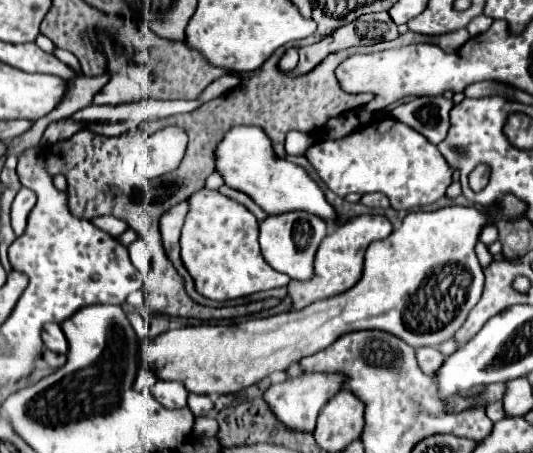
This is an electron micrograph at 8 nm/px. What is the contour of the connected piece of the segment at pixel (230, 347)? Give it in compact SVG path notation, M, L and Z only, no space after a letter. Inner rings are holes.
M447 206L435 212L409 212L401 226L387 238L371 242L365 252L365 270L361 280L343 294L319 300L303 310L289 310L269 318L253 318L233 326L185 326L167 330L159 336L145 338L141 344L141 366L147 368L151 362L159 380L181 382L189 392L195 394L235 394L245 390L273 372L287 372L301 358L317 354L333 344L341 334L355 330L383 330L395 334L413 348L439 346L443 340L453 338L455 330L465 322L469 310L479 302L483 292L483 270L475 258L473 246L477 244L479 230L487 216L469 206ZM449 264L461 264L467 272L435 272Z

